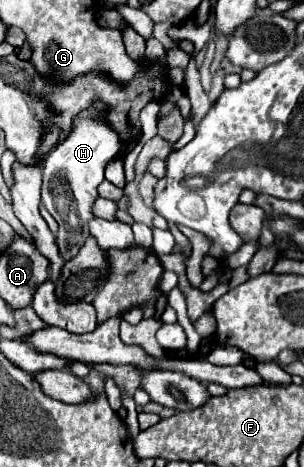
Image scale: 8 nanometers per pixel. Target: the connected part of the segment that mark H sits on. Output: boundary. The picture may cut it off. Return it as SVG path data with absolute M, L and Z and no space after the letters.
M93 104L89 110L75 118L73 130L65 142L61 142L43 164L43 188L41 202L49 214L57 220L57 248L63 260L77 256L85 240L89 238L89 220L93 220L93 204L99 198L97 186L105 180L105 166L121 150L117 132L103 120L103 104Z

